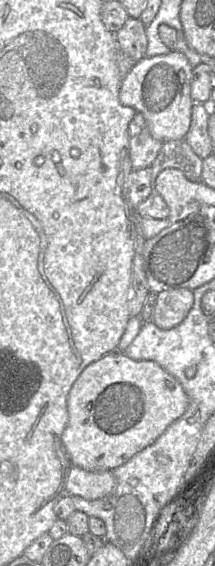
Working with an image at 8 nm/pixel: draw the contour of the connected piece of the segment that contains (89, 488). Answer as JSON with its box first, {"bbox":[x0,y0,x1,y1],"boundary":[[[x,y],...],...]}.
{"bbox":[65,465,116,500],"boundary":[[[72,465],[65,482],[66,493],[87,500],[96,500],[110,494],[116,486],[111,470],[88,471]]]}

